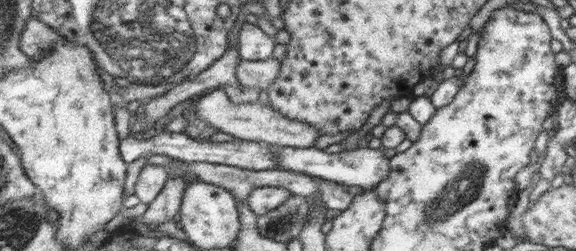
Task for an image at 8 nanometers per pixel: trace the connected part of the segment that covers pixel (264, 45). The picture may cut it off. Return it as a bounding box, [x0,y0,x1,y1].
[238,23,274,61]

